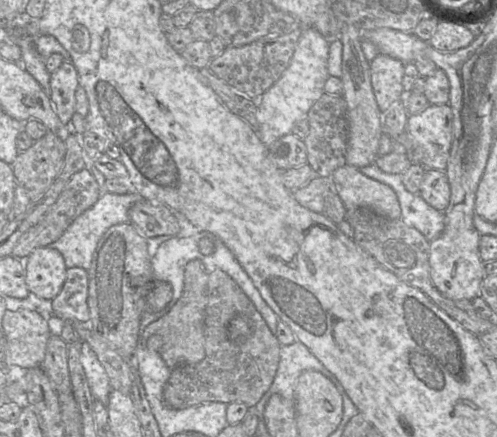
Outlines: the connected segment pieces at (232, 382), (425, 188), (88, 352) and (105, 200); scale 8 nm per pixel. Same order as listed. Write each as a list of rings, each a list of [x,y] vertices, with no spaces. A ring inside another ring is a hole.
[[[220,269],[209,273],[204,339],[206,355],[202,361],[171,369],[170,377],[163,387],[163,404],[170,409],[184,409],[203,402],[239,402],[249,408],[254,407],[274,381],[282,345],[240,286]]]
[[[427,169],[419,195],[433,208],[444,212],[450,203],[451,189],[444,171]]]
[[[81,342],[80,361],[94,399],[107,406],[109,393],[112,390],[109,378],[96,354],[86,342]]]
[[[108,191],[101,193],[94,205],[77,217],[62,236],[47,247],[53,247],[61,253],[67,268],[79,267],[88,270],[97,244],[103,234],[114,225],[129,222],[129,210],[141,200],[145,199],[138,193],[122,195]]]

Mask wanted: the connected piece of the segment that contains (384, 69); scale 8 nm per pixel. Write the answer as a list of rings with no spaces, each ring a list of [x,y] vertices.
[[[382,53],[370,62],[372,88],[382,113],[394,101],[406,96],[402,85],[405,65],[403,61]]]

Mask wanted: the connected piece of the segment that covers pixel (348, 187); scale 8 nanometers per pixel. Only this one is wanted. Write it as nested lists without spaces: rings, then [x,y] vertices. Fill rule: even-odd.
[[[345,164],[333,172],[332,181],[347,209],[367,207],[391,220],[401,218],[395,191],[389,185],[365,176],[360,169]]]

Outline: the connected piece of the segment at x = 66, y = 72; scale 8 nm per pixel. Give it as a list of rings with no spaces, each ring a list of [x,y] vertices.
[[[64,61],[50,75],[50,99],[63,124],[69,124],[76,112],[75,92],[78,87],[78,72],[71,61]]]

